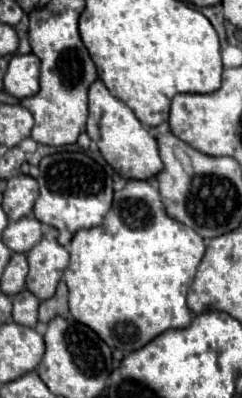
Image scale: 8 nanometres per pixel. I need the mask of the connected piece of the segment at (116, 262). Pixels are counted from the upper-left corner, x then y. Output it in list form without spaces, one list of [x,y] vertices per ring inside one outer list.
[[[128,179],[126,185],[114,193],[114,205],[104,223],[92,229],[80,229],[68,247],[70,265],[64,271],[64,281],[70,291],[70,313],[78,323],[94,329],[106,345],[132,353],[162,331],[190,323],[192,315],[186,305],[186,293],[204,257],[204,249],[204,239],[194,229],[166,215],[152,181]]]

